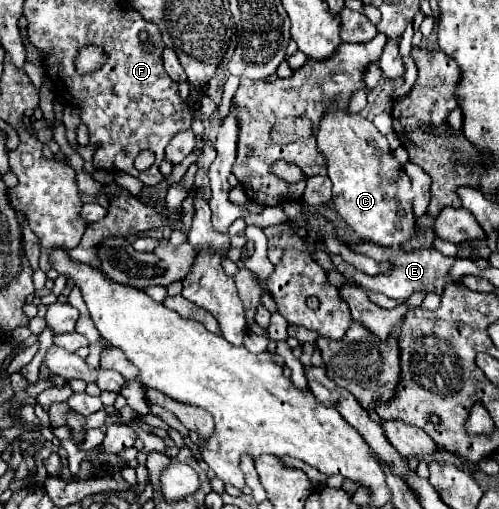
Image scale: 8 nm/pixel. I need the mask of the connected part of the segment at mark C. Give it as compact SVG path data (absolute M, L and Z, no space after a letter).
M331 105L327 107L327 113L321 117L317 131L317 147L327 161L329 179L333 181L333 205L337 213L347 221L347 225L351 225L359 237L373 241L377 245L389 247L389 245L407 243L411 239L411 229L415 225L415 215L411 209L411 199L413 199L411 181L405 175L403 167L395 161L393 153L389 151L385 135L381 135L377 127L359 113L351 115L349 107L341 109Z

